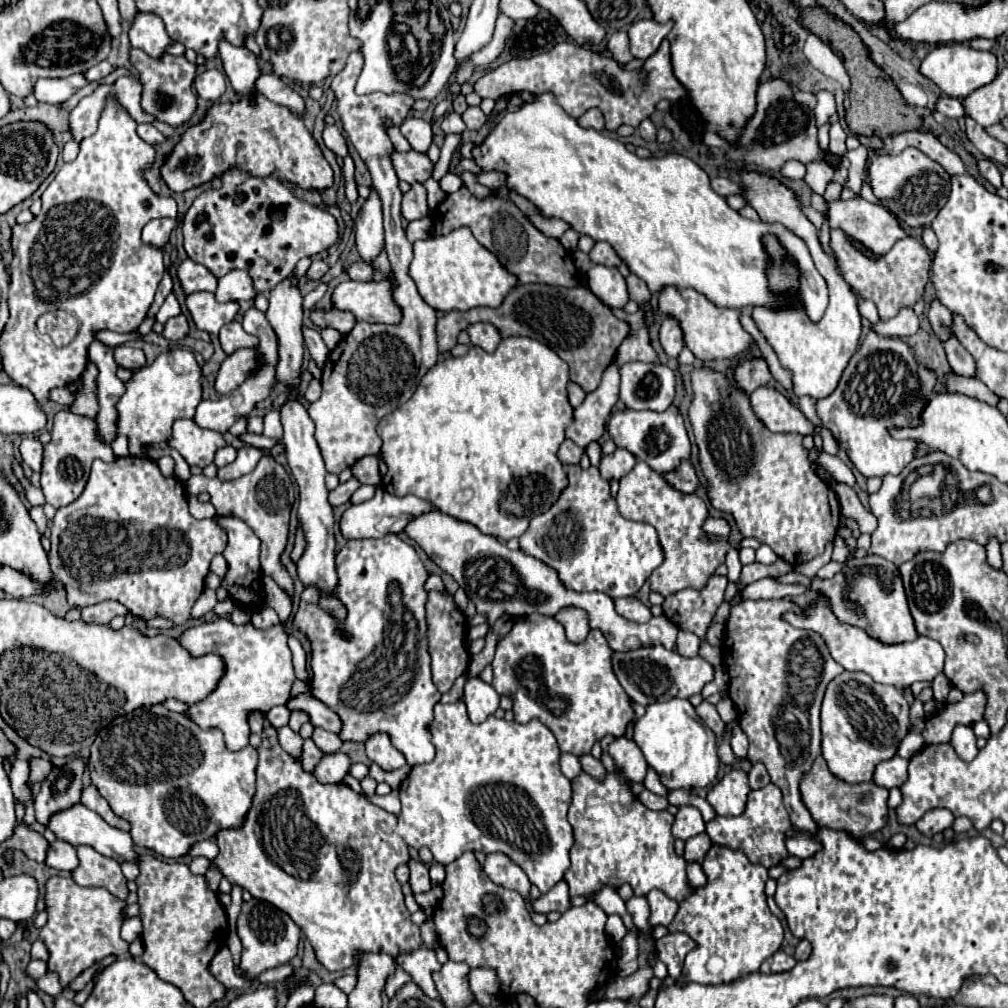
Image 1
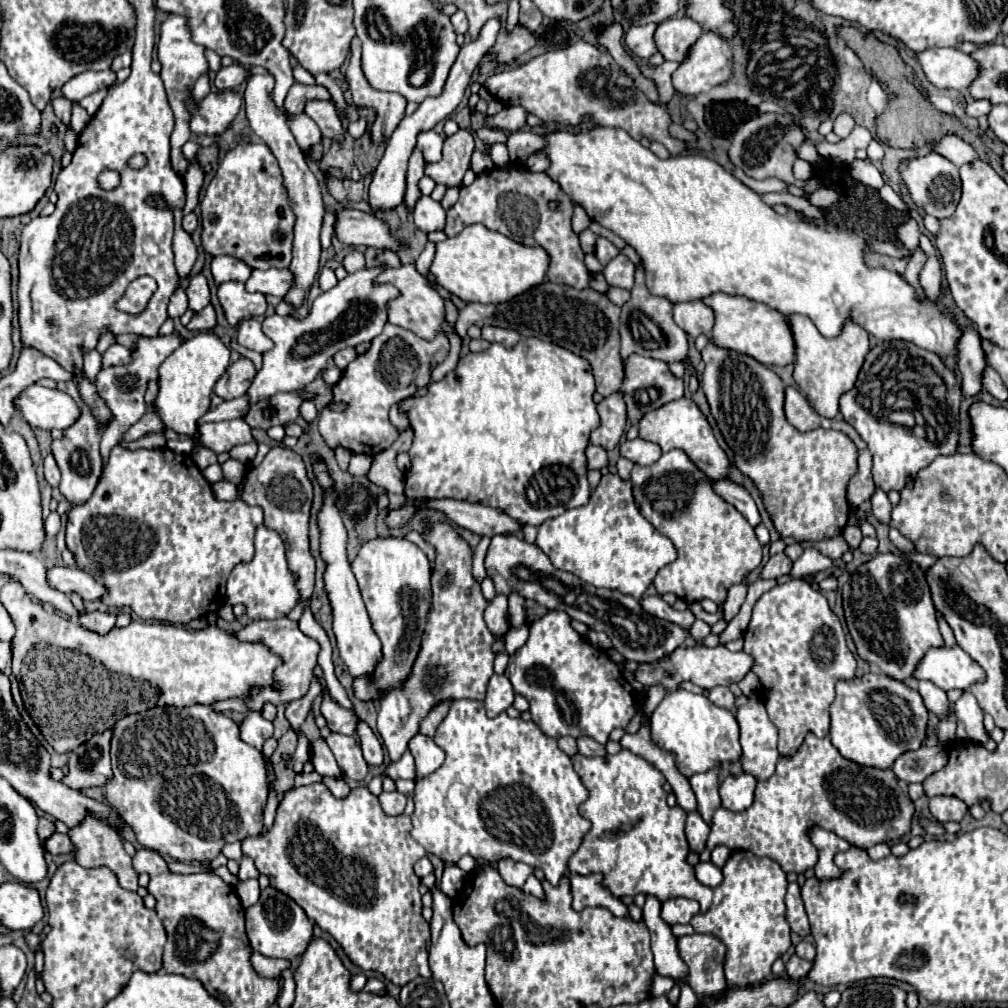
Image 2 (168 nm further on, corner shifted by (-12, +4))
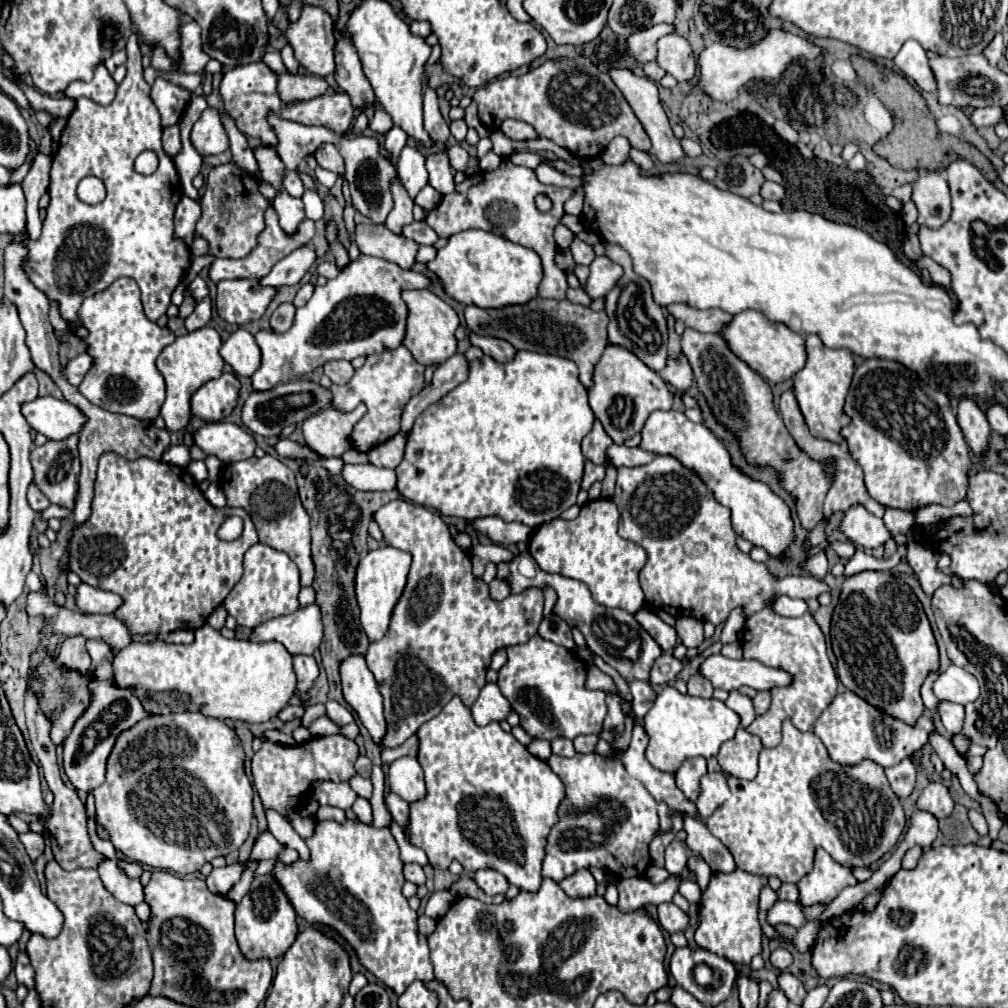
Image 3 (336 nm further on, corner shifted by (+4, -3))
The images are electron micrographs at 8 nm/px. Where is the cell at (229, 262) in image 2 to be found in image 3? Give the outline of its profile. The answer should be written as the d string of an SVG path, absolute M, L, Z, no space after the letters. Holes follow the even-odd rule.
M272 205L266 211L266 229L260 233L258 237L258 247L246 257L246 259L214 259L214 263L210 265L210 279L214 283L222 281L222 279L260 279L264 275L268 275L268 271L272 269L272 265L280 259L284 259L284 255L290 255L294 249L302 247L310 237L314 235L314 221L304 219L298 227L296 235L286 235L280 225L278 225L278 215L272 209Z

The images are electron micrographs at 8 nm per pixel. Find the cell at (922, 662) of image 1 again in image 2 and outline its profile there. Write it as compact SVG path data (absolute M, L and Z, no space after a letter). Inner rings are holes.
M930 648L914 672L916 680L930 680L944 690L970 690L972 684L984 682L984 670L960 648Z

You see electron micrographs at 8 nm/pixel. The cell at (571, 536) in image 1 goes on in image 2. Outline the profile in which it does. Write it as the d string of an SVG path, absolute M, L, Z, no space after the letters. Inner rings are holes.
M618 474L602 476L586 506L546 520L538 530L536 544L556 568L568 570L596 588L618 590L636 598L644 596L660 568L676 560L672 542L644 520L634 504L632 484Z

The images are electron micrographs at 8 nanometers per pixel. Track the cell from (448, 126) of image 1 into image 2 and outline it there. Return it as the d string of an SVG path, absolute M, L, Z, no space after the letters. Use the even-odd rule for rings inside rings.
M481 128L476 132L477 136L487 144L506 143L507 136L499 129Z

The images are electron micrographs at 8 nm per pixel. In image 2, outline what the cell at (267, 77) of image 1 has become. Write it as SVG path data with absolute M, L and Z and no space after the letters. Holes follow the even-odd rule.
M312 100L312 104L306 104L308 116L312 116L312 120L320 126L324 138L330 138L334 142L342 142L344 140L344 126L336 114L336 108L332 102L324 102L324 100Z

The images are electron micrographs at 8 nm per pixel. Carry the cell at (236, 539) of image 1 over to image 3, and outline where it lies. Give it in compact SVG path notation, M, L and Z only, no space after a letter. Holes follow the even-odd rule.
M256 543L244 553L244 575L234 585L234 589L228 593L222 605L226 607L228 615L236 619L238 625L252 629L264 621L296 611L298 591L300 591L300 577L290 557L264 543Z

